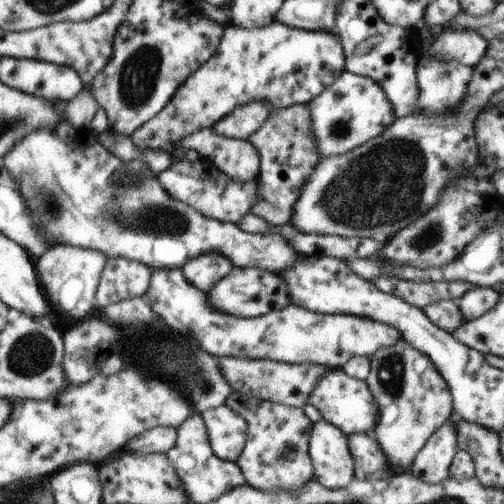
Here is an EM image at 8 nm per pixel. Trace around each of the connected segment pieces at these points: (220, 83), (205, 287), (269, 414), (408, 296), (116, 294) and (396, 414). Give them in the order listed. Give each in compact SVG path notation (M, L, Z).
M230 22L212 58L190 75L170 102L154 118L136 128L130 138L136 148L172 154L173 143L211 128L242 104L268 102L274 109L307 104L340 76L345 64L339 36L328 30L306 32L282 22L247 29Z
M202 254L188 260L181 268L184 278L202 292L210 292L222 278L232 272L234 264L222 254Z
M232 391L226 398L224 406L228 406L242 416L247 424L247 439L242 449L242 454L238 457L237 465L240 467L246 483L252 488L264 490L264 492L276 492L276 490L296 490L302 488L308 480L315 478L314 467L309 455L309 438L313 427L313 422L306 416L302 407L286 406L270 401L259 399L254 394L244 394L243 392Z
M378 278L376 280L368 280L372 282L380 292L391 294L408 302L410 306L418 308L426 308L429 304L436 304L442 300L453 300L458 302L468 290L478 288L470 282L464 280L452 280L452 282L412 282L408 280L400 280L400 278Z
M108 257L96 291L95 304L104 309L120 300L145 297L150 286L150 268L126 258Z
M403 337L394 346L380 348L378 352L374 352L369 361L370 372L366 381L376 404L378 404L378 420L376 420L376 426L374 426L374 432L371 435L376 438L380 450L386 456L390 474L402 474L411 470L414 458L422 450L430 436L454 415L452 395L446 381L440 376L430 357L421 354L414 346L410 346Z

